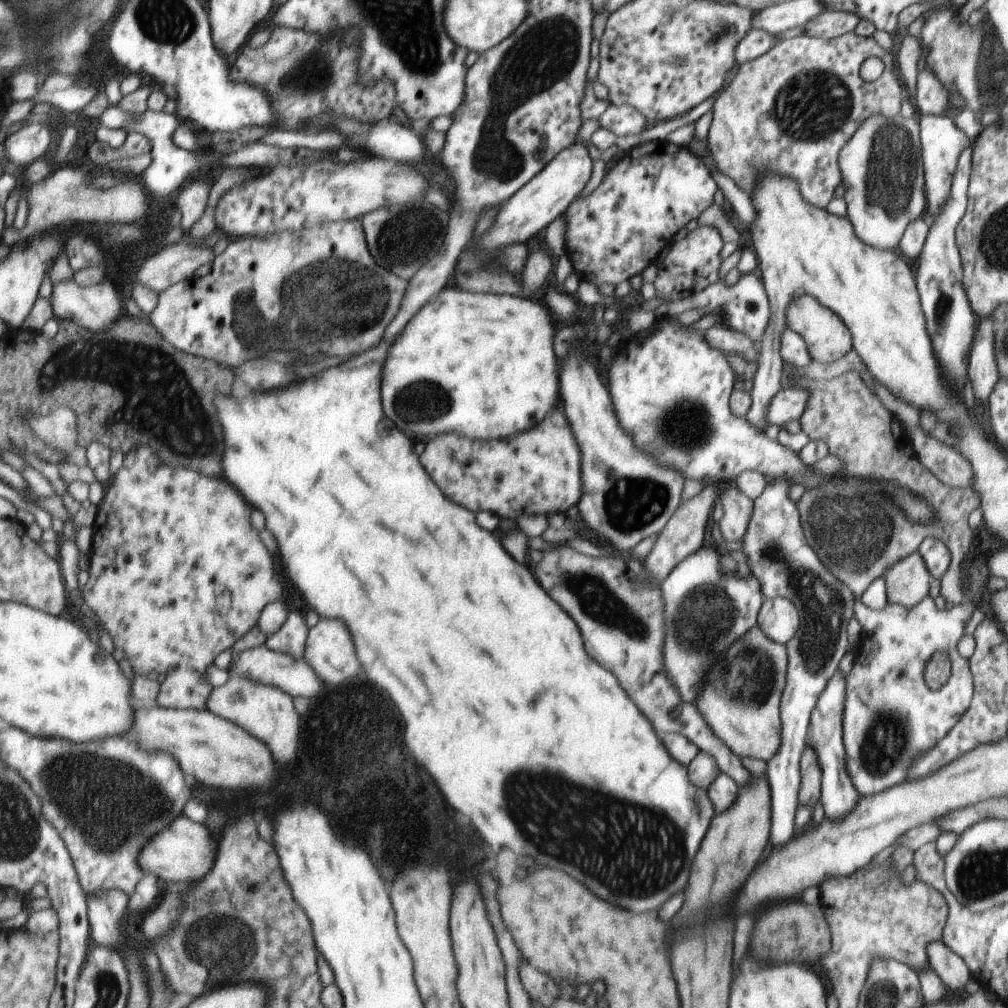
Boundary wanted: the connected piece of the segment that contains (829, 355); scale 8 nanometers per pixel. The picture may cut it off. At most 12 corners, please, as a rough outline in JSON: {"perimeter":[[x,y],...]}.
{"perimeter":[[812,296],[788,307],[812,363],[832,364],[854,348],[851,329]]}

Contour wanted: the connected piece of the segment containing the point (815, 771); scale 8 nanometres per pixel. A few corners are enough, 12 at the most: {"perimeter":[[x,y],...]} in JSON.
{"perimeter":[[814,748],[802,758],[799,806],[822,798],[823,769]]}

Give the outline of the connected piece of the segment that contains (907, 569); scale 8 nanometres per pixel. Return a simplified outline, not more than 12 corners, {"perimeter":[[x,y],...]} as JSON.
{"perimeter":[[919,551],[884,574],[889,602],[922,603],[930,573]]}

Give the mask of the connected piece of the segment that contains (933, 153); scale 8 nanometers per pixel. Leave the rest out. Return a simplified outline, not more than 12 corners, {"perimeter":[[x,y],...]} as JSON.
{"perimeter":[[952,117],[919,123],[928,218],[944,210],[970,138]]}

